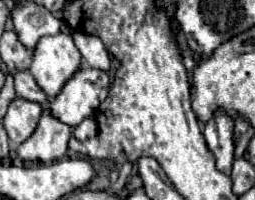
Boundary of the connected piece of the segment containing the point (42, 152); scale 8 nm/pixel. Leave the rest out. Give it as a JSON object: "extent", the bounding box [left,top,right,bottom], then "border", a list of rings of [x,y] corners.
{"extent":[17,107,73,163],"border":[[[45,107],[35,133],[17,149],[17,157],[39,163],[57,161],[67,153],[67,141],[71,133],[73,129],[69,129],[69,125],[61,125],[61,121],[49,113],[49,107]]]}

